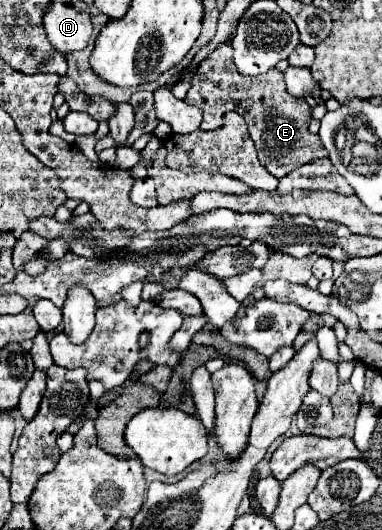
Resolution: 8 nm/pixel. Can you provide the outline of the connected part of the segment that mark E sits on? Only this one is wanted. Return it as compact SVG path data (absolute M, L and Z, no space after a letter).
M228 43L220 45L220 49L216 49L216 53L212 53L204 65L200 65L200 73L192 79L184 101L202 109L204 121L200 129L204 131L220 127L224 113L240 113L248 123L260 163L278 179L308 161L328 157L328 151L324 149L320 137L308 131L308 123L312 119L310 105L304 99L288 93L282 73L278 69L270 69L268 73L256 77L240 75L232 61L232 47Z

